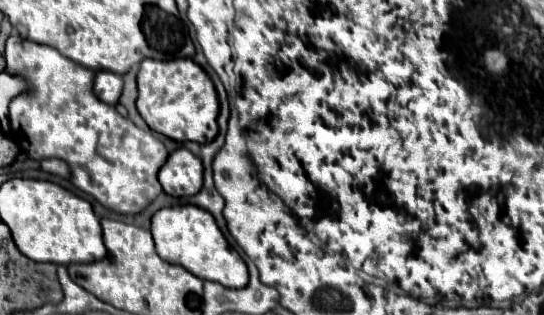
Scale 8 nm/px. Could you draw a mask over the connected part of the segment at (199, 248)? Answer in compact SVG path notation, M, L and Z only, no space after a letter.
M191 203L187 205L173 205L159 209L151 219L151 235L155 239L157 253L175 265L185 267L199 279L217 281L225 287L245 287L247 277L247 265L241 259L241 255L227 243L221 229L215 223L215 217Z

